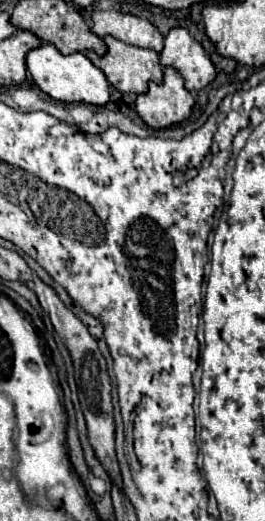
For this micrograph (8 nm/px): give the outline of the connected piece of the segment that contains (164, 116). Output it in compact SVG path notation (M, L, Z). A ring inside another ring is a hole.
M171 67L165 69L163 83L149 83L145 95L137 95L135 109L139 117L153 129L165 129L185 121L193 111L195 99L183 87L183 79Z

